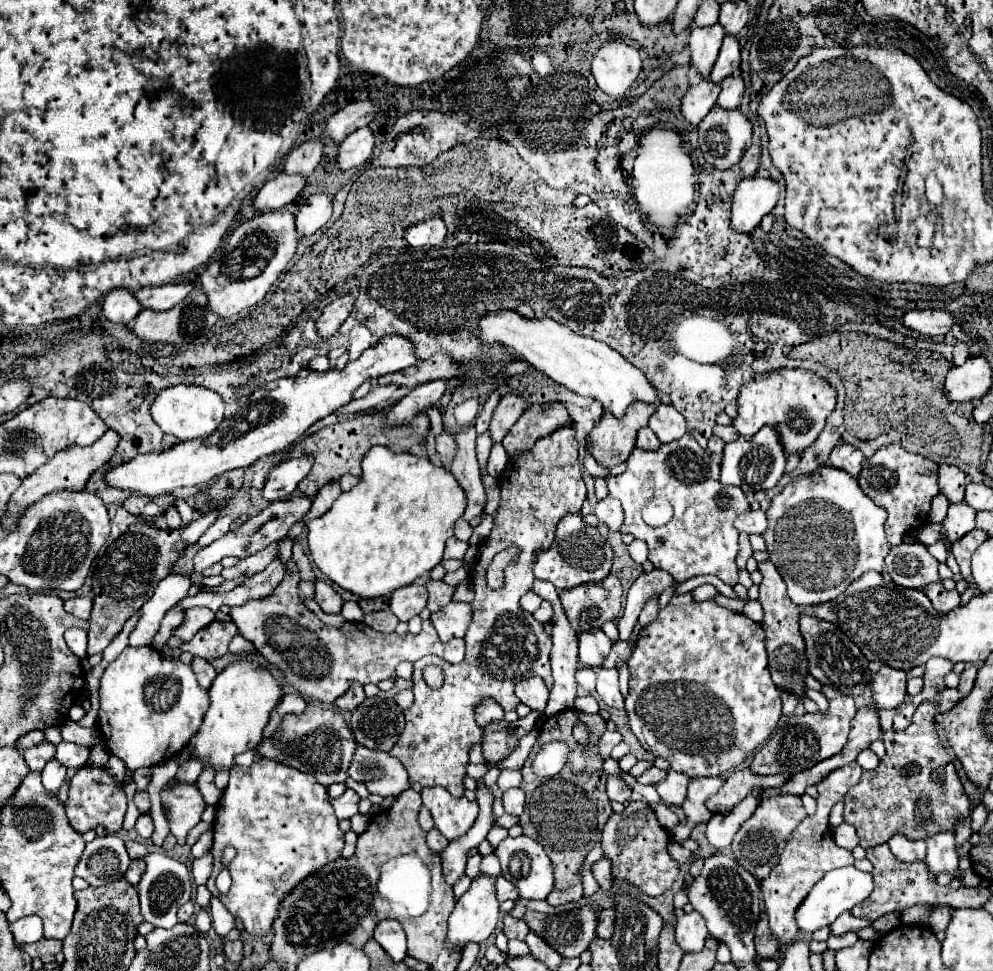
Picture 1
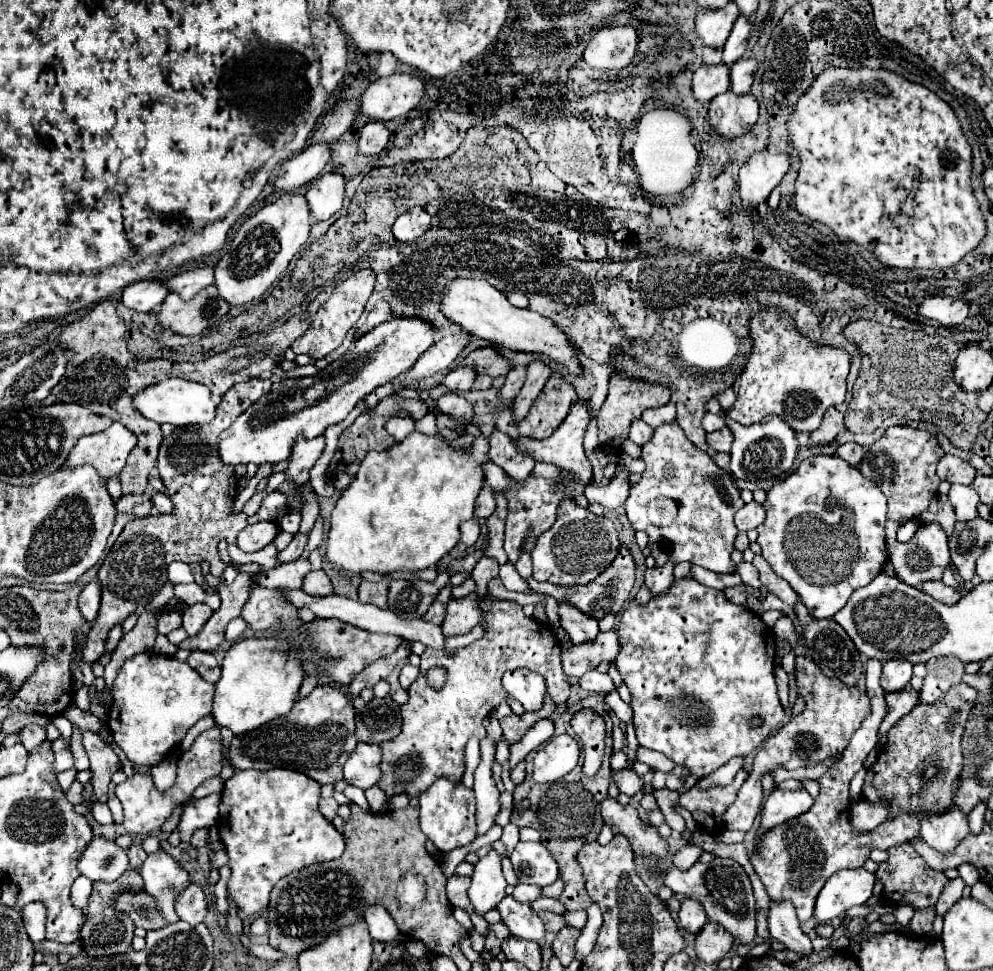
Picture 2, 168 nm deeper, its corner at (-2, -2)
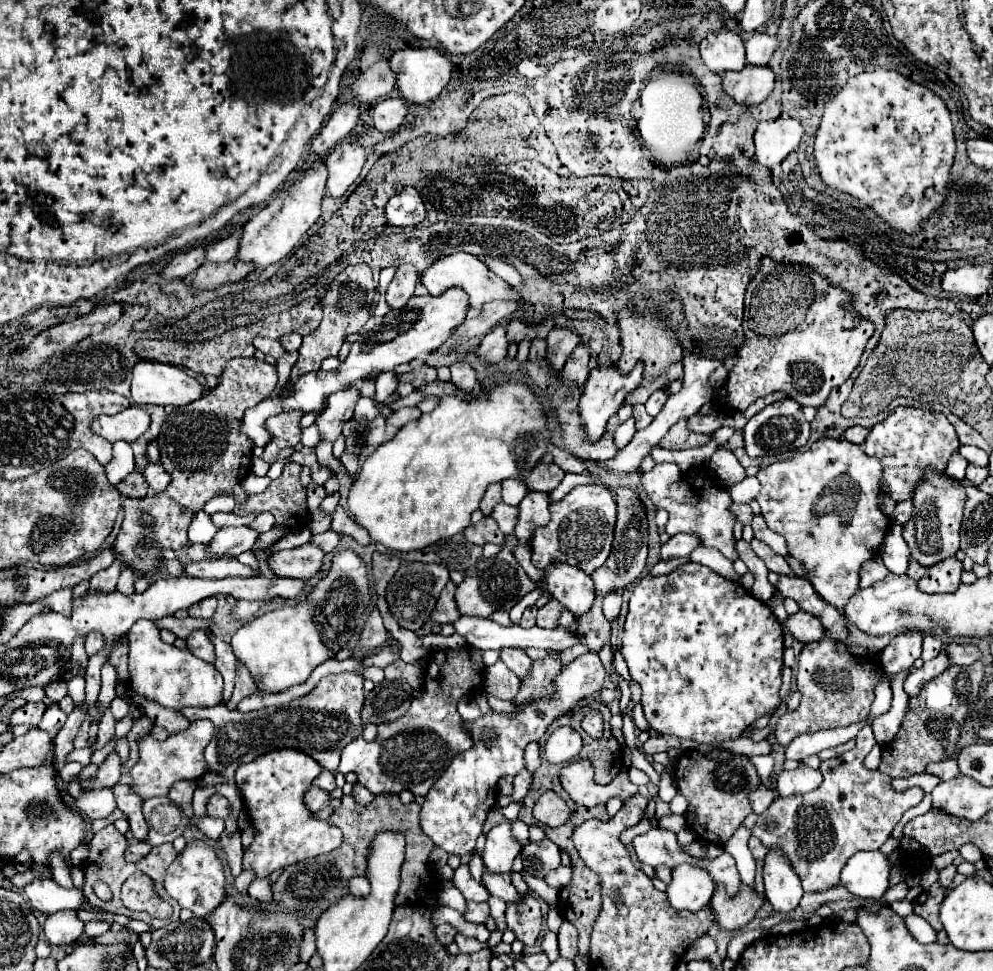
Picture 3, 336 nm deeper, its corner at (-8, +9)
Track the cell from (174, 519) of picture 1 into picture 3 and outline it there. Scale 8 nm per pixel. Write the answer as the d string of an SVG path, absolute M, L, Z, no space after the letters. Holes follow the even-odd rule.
M149 463L149 465L145 467L143 477L147 479L147 483L149 483L149 487L151 487L153 493L165 491L167 485L169 485L169 481L171 481L169 473L165 473L165 469L163 469L161 465L153 465L153 463Z

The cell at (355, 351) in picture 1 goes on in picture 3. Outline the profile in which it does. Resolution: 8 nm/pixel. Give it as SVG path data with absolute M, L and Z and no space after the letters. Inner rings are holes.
M413 265L397 267L397 273L395 273L395 277L389 283L387 293L385 293L387 305L391 309L403 309L405 303L409 301L409 297L413 297L415 285L417 285L417 275L415 275Z

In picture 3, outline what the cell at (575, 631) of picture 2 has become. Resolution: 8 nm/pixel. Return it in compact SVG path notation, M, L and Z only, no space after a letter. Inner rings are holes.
M549 565L547 591L575 617L585 615L595 601L595 589L589 575L571 565Z

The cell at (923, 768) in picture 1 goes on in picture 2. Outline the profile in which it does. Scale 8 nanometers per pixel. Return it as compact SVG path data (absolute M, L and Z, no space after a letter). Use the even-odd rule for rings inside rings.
M957 684L943 696L943 700L939 700L939 704L917 704L911 714L903 716L889 730L887 744L879 750L877 762L867 772L863 798L871 802L889 798L889 818L903 810L917 812L919 818L925 812L939 814L947 810L953 804L953 792L961 778L961 738L975 702L977 690L967 684Z

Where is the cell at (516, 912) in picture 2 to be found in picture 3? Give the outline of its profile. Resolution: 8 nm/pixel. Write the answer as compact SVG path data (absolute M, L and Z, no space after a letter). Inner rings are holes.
M483 873L483 885L489 889L489 893L493 897L503 899L505 903L513 903L513 905L521 905L523 903L523 895L513 887L511 877L505 875L497 875L493 877L493 873Z

